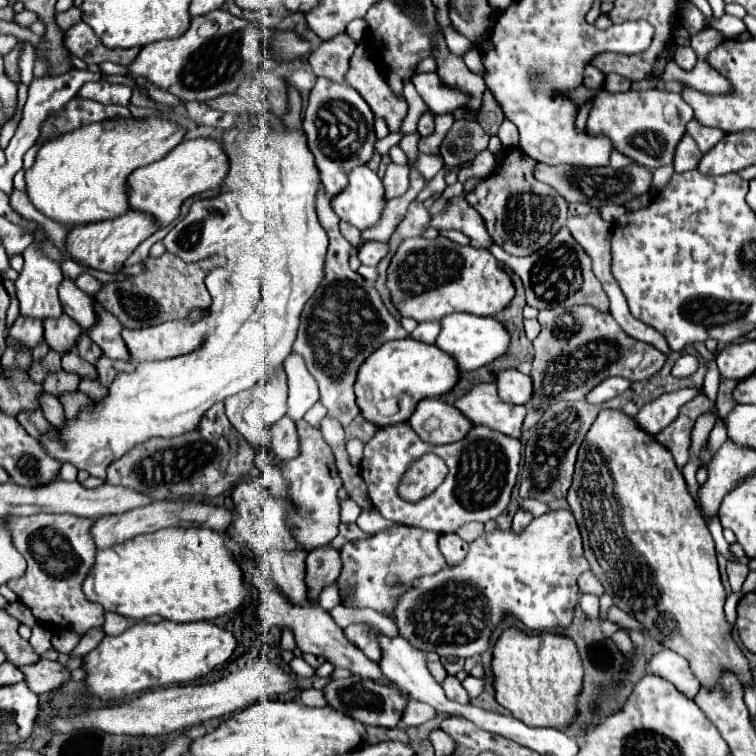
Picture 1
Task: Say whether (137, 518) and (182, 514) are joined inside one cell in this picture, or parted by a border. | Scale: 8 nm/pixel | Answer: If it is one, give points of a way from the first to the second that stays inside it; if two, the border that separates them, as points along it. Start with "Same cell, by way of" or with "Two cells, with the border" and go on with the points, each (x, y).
Same cell, by way of (160, 516)

